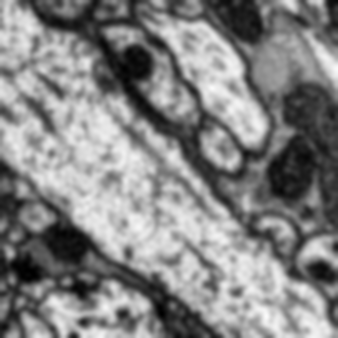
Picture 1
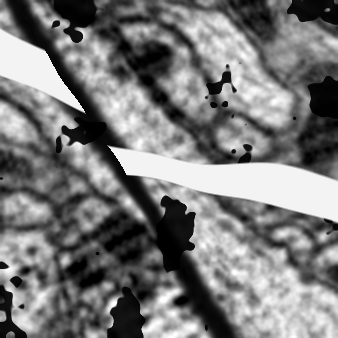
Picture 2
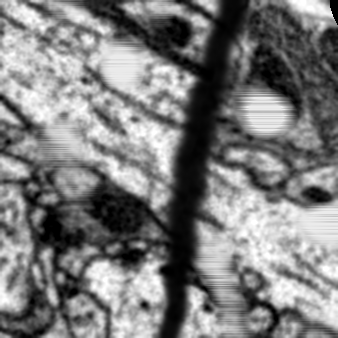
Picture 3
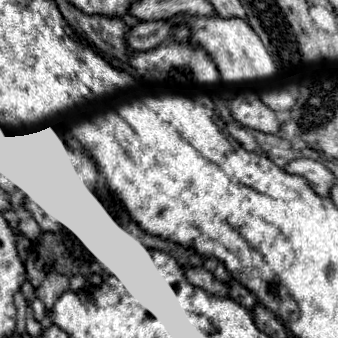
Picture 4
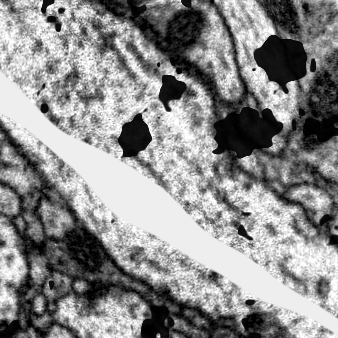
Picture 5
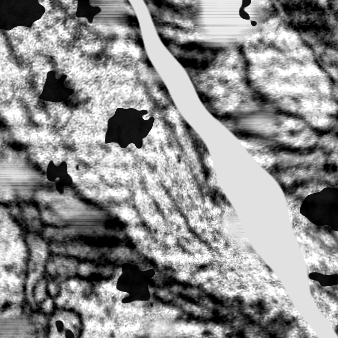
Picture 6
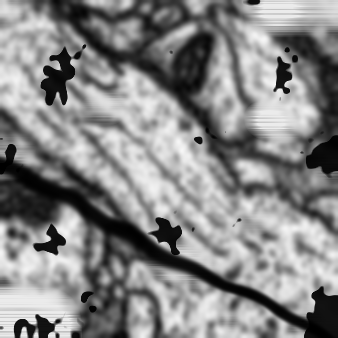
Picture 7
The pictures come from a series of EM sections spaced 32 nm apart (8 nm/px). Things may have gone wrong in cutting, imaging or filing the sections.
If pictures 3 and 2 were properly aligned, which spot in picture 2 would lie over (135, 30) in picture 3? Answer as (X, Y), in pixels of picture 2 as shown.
(129, 57)

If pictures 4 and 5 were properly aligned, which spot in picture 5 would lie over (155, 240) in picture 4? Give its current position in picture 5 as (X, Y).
(129, 279)

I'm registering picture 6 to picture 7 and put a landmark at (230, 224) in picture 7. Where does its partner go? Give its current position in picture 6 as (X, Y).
(199, 230)

